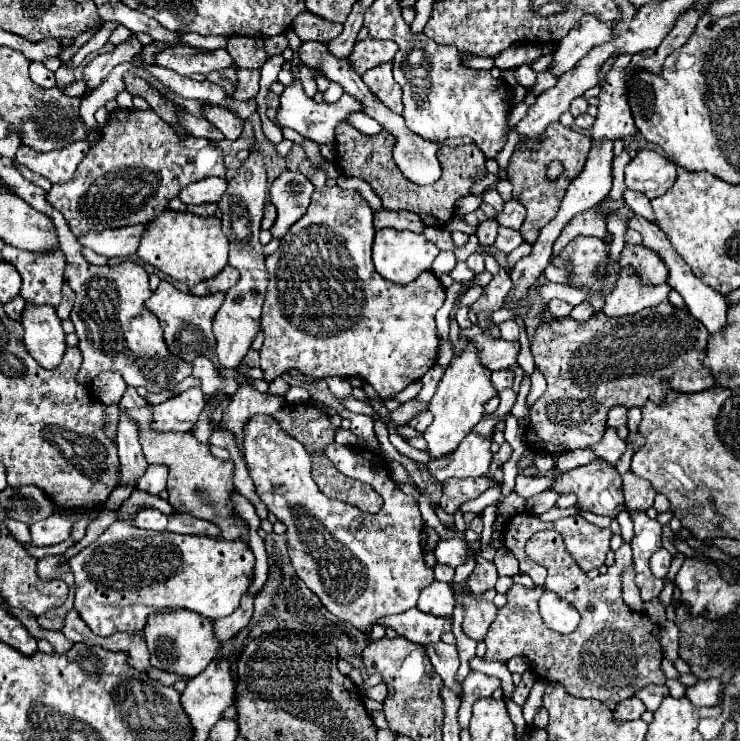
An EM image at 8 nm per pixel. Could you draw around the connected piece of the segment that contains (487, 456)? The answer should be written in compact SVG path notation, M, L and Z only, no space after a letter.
M468 433L448 457L430 457L426 469L440 483L450 477L488 477L488 465L492 461L490 443L492 439L482 439L476 433Z

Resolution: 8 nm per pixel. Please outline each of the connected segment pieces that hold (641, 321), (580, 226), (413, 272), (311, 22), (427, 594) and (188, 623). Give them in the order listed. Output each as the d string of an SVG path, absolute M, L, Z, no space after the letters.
M668 301L626 317L608 317L604 313L594 313L586 323L572 321L570 325L568 319L558 319L554 325L542 323L536 329L532 341L536 369L548 381L548 389L536 401L534 417L530 417L530 425L524 433L526 443L532 451L536 451L536 445L540 447L542 443L548 445L550 453L591 447L604 435L606 415L610 407L644 407L646 401L662 403L666 397L666 387L662 385L662 379L668 379L672 389L678 389L682 393L696 393L716 385L710 369L704 369L702 365L702 359L706 357L708 331L688 311L676 309Z
M598 207L586 209L586 213L578 213L560 233L560 237L554 243L554 251L560 251L566 241L570 241L576 235L596 235L596 237L606 237L606 217L602 217L602 211Z
M386 227L386 229L378 229L376 231L376 237L374 237L374 253L372 253L372 259L374 259L374 267L376 271L392 281L392 283L398 283L398 285L408 285L412 283L422 271L430 269L432 261L436 259L436 255L440 253L440 249L428 241L422 233L414 233L414 231L408 231L408 229L392 229L392 227Z
M308 11L296 17L296 21L292 23L292 29L302 41L322 41L322 43L328 43L342 33L342 25L324 21L324 17L316 17L314 13L308 13Z
M432 581L432 585L426 585L420 591L418 609L424 613L438 615L438 617L452 617L452 609L454 609L452 587L448 589L448 583Z
M164 609L148 617L148 625L144 627L146 645L150 651L150 663L156 669L186 675L192 679L202 673L212 659L218 657L220 643L214 639L212 621L204 621L198 613L188 613L188 609Z

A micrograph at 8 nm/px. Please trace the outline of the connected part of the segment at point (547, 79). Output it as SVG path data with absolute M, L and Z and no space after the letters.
M546 69L546 71L540 71L540 73L538 73L538 81L536 81L536 85L532 87L532 93L538 95L540 91L550 89L556 81L558 81L558 79L556 79L552 73L548 73L548 69Z

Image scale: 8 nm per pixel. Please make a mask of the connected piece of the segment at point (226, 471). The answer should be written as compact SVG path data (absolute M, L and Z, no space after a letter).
M153 407L130 409L128 415L140 425L140 443L148 463L166 463L170 467L168 475L168 503L180 513L192 513L198 519L208 519L222 529L224 539L244 539L248 541L248 527L240 519L232 521L230 515L234 507L230 503L232 493L232 461L220 461L210 453L210 447L198 443L192 433L156 433L150 431Z

